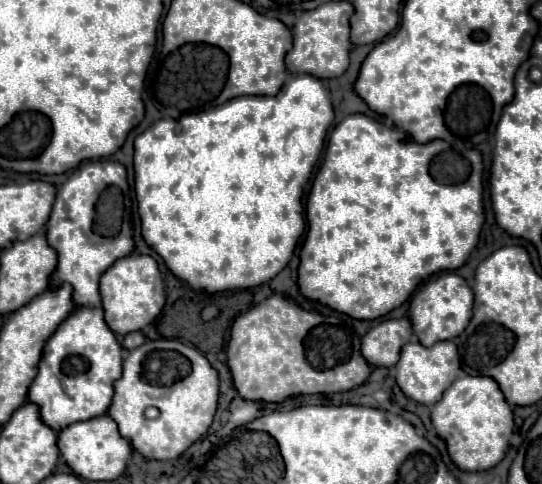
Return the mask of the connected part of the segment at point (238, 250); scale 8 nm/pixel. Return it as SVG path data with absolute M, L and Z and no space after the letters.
M304 74L304 76L294 76L290 82L286 82L276 96L240 96L212 110L186 114L180 120L166 118L166 120L154 122L146 132L142 132L134 140L134 192L138 200L138 214L142 222L144 242L164 260L166 268L192 290L206 290L208 294L214 294L224 290L254 288L272 280L290 262L296 242L306 228L300 196L306 182L310 180L312 168L324 146L328 124L332 124L332 120L334 120L334 110L324 84L318 78Z

